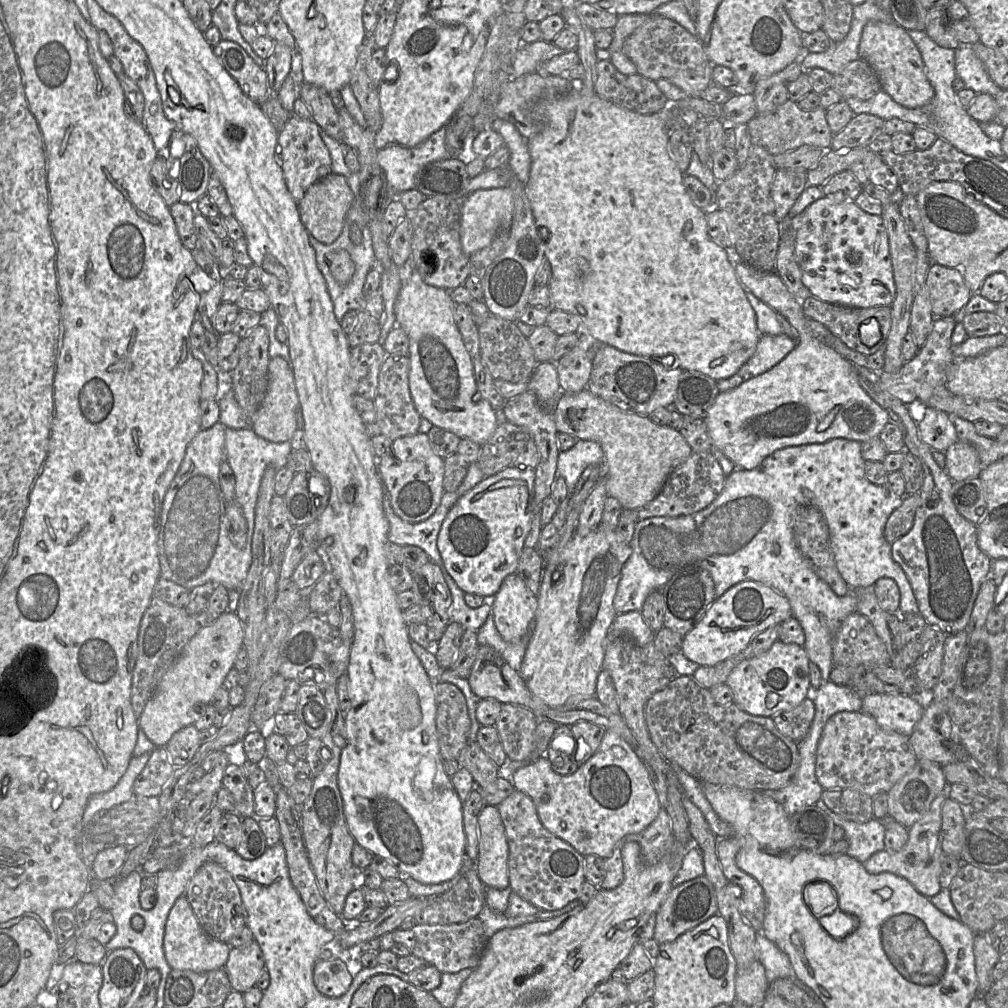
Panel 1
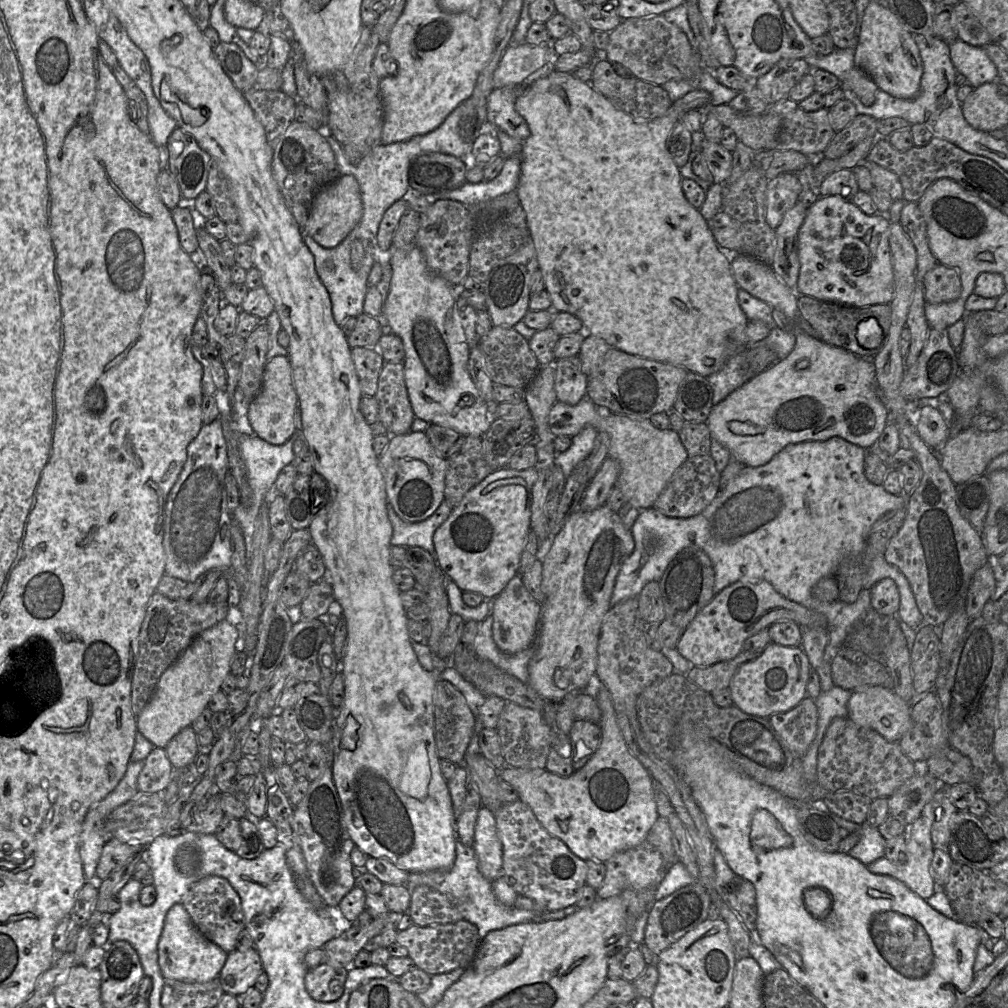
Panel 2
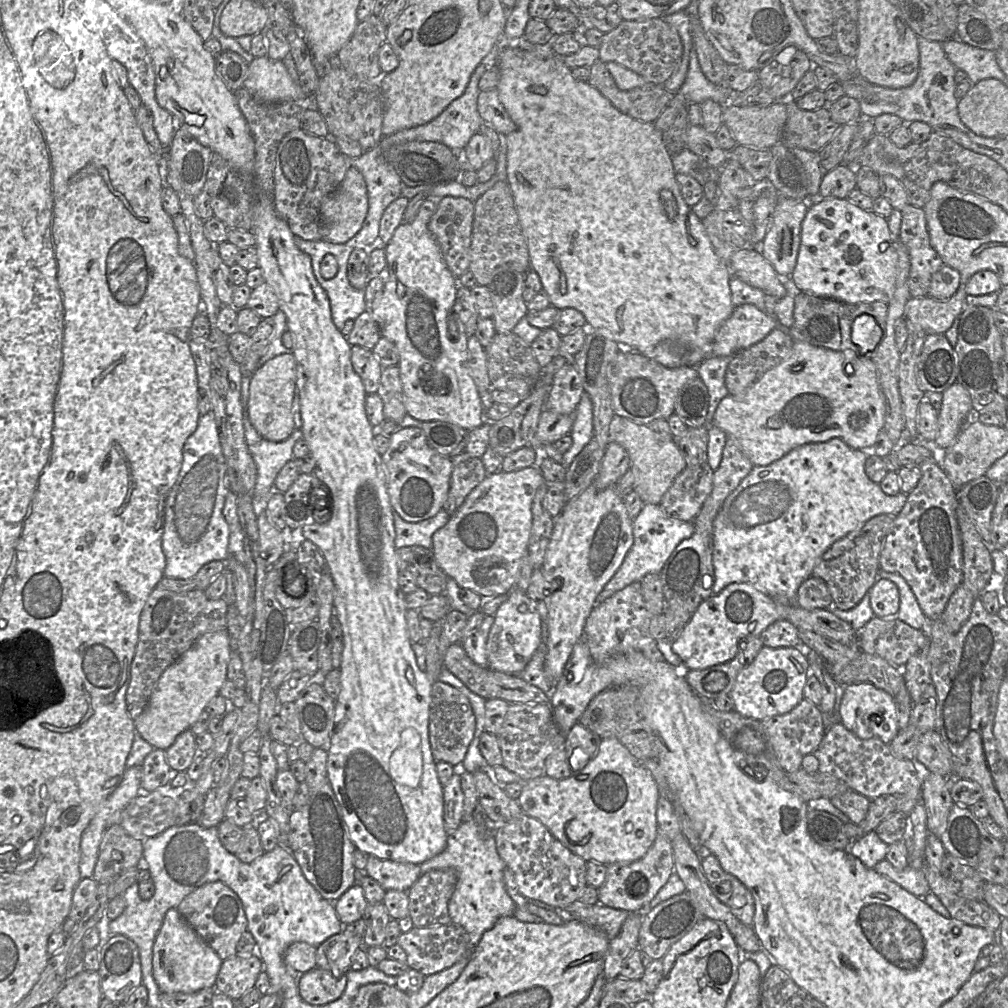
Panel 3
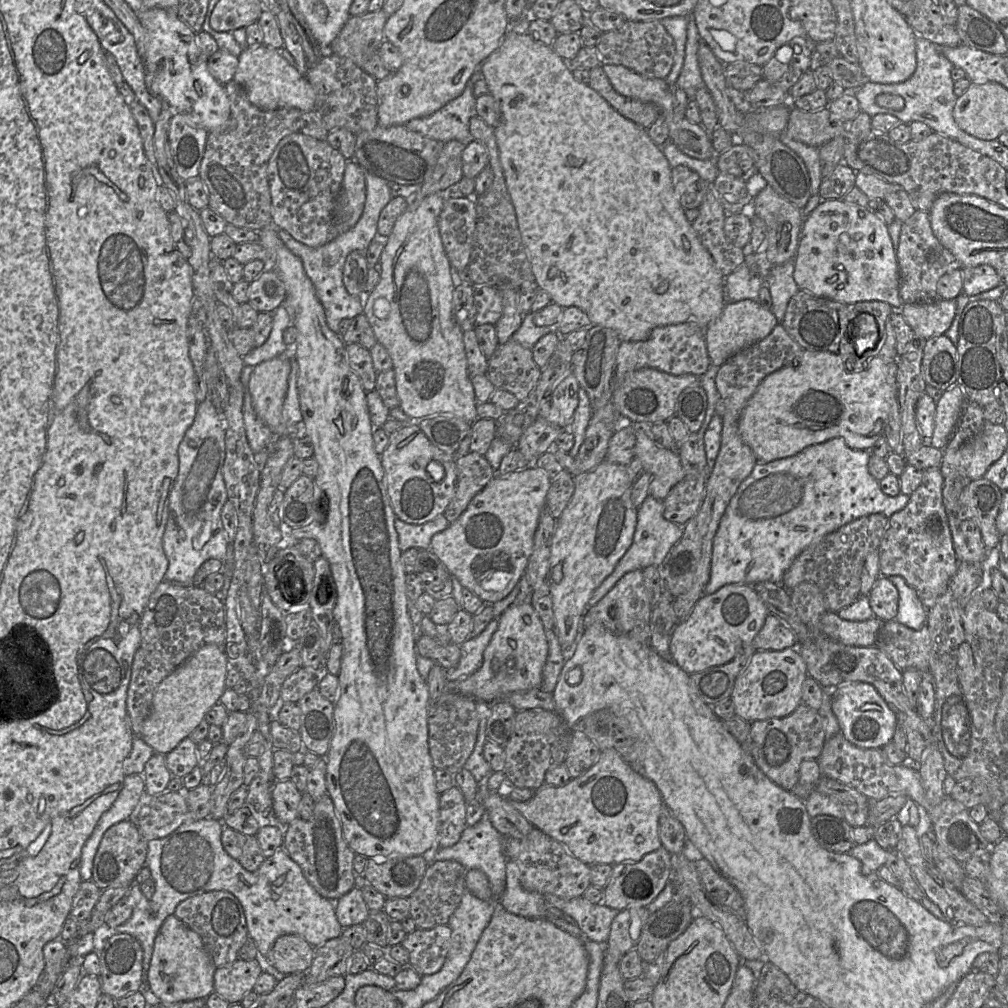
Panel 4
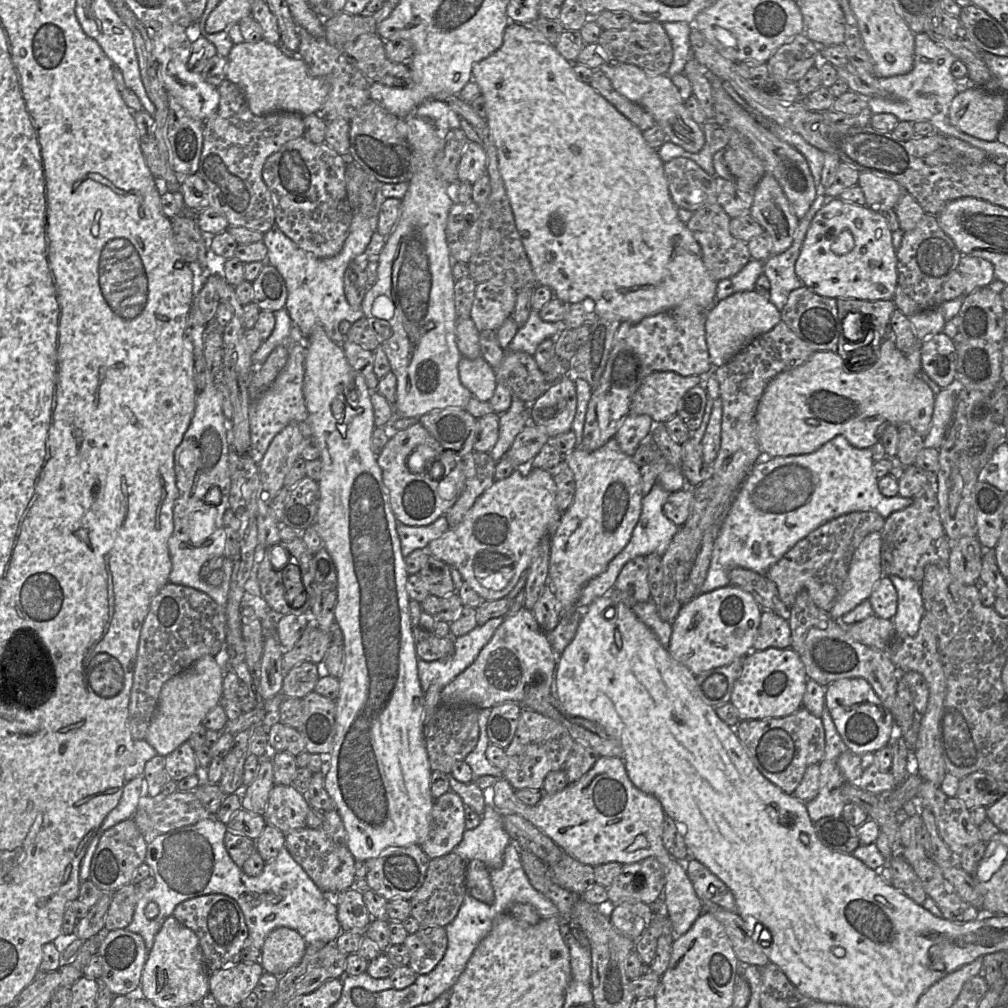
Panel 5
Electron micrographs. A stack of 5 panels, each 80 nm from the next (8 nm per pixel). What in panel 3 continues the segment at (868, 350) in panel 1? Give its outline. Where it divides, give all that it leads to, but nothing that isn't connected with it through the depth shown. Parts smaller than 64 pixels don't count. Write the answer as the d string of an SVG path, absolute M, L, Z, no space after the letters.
M800 292L794 298L794 322L789 328L789 335L794 341L803 341L834 351L851 350L860 355L859 348L852 342L851 329L854 320L862 314L873 316L883 332L885 331L888 303L876 301L872 303L847 304L835 299L822 298L810 293Z

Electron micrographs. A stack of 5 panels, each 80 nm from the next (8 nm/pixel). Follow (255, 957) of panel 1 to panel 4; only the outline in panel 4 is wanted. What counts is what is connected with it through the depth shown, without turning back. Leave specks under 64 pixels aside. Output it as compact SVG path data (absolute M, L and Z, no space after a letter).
M261 958L237 959L229 965L218 967L214 973L214 992L230 1004L240 1003L254 989L260 974L266 969Z

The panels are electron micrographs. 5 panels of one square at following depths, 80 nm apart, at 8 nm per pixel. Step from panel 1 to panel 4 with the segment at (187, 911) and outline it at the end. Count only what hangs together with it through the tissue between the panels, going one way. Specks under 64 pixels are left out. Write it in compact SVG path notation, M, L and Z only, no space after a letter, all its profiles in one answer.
M175 914L166 917L155 938L151 963L146 974L148 987L159 1003L206 999L214 992L216 969L201 937Z

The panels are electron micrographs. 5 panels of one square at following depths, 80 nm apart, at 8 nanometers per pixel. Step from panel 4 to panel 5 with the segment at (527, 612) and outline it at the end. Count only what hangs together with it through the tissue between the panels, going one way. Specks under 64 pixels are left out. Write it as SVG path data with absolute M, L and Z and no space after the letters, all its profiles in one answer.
M522 607L513 615L506 615L490 641L482 648L476 660L441 691L441 704L447 706L473 706L478 710L513 702L521 705L525 700L537 700L554 693L557 655L531 610Z

